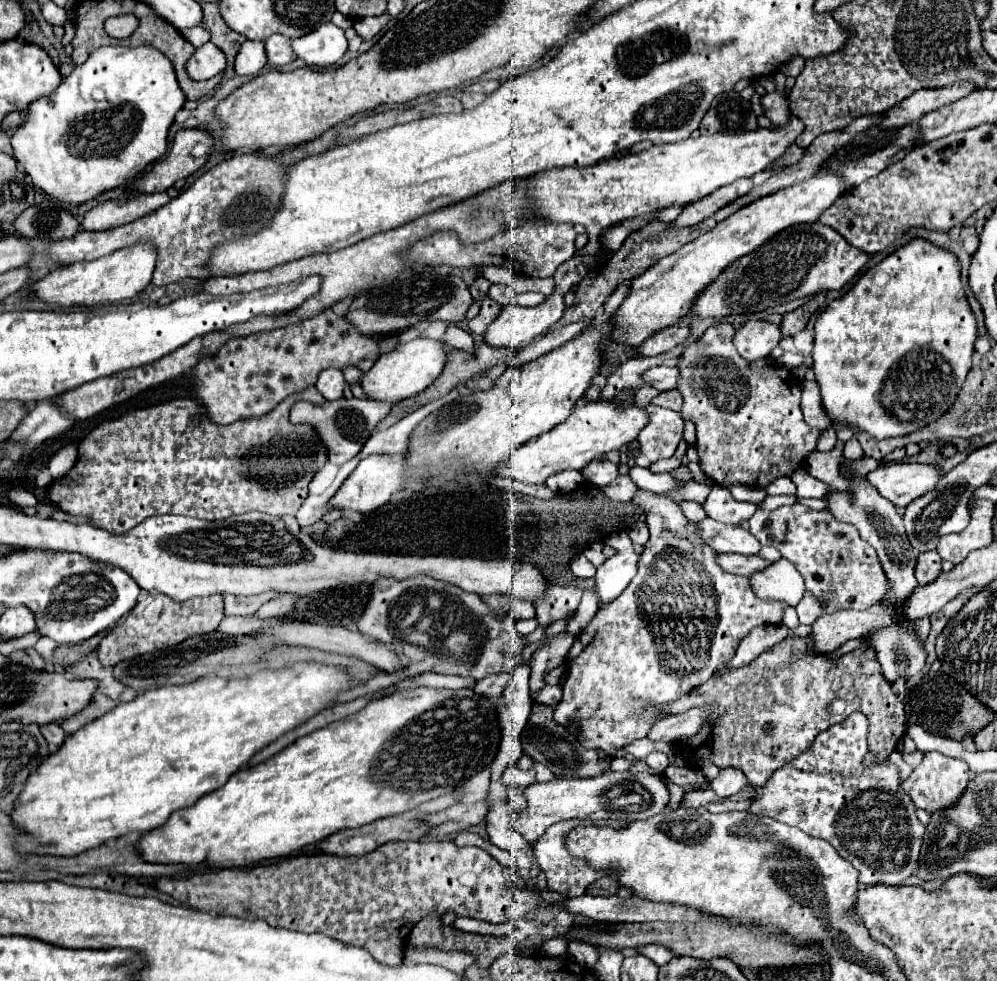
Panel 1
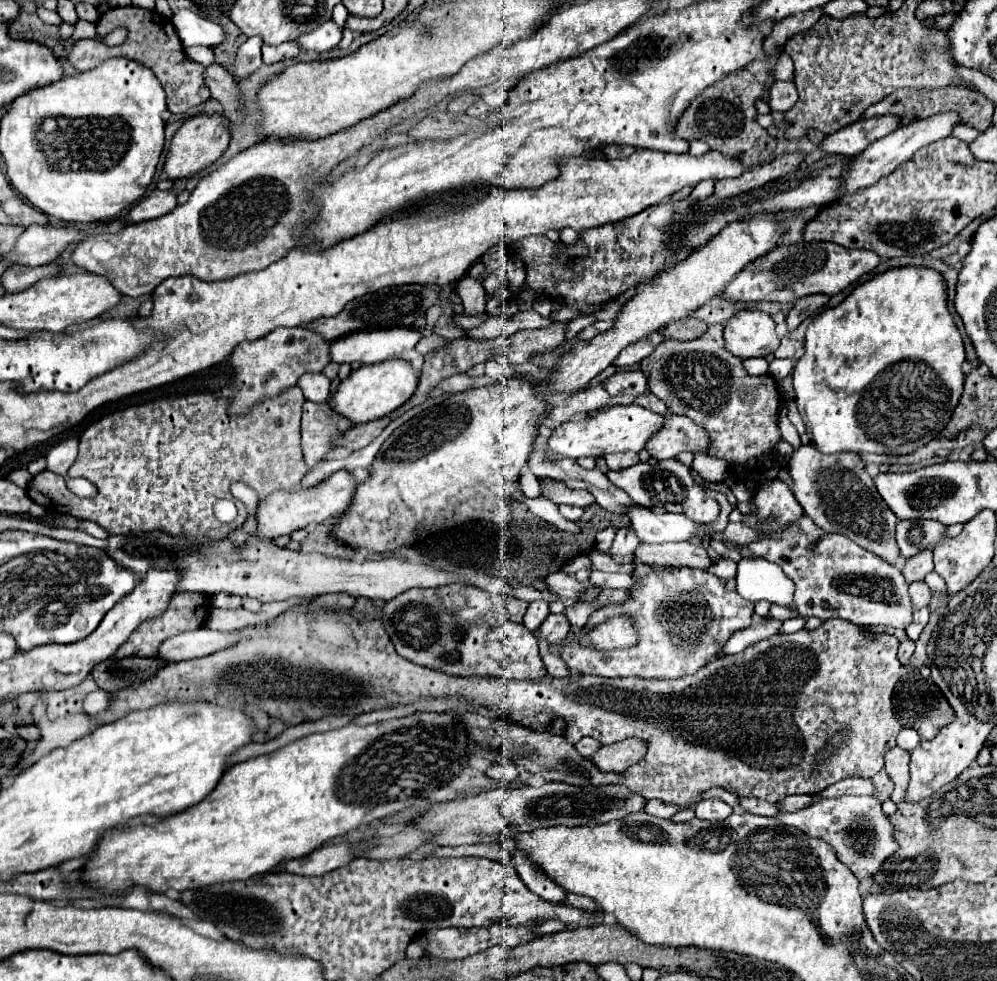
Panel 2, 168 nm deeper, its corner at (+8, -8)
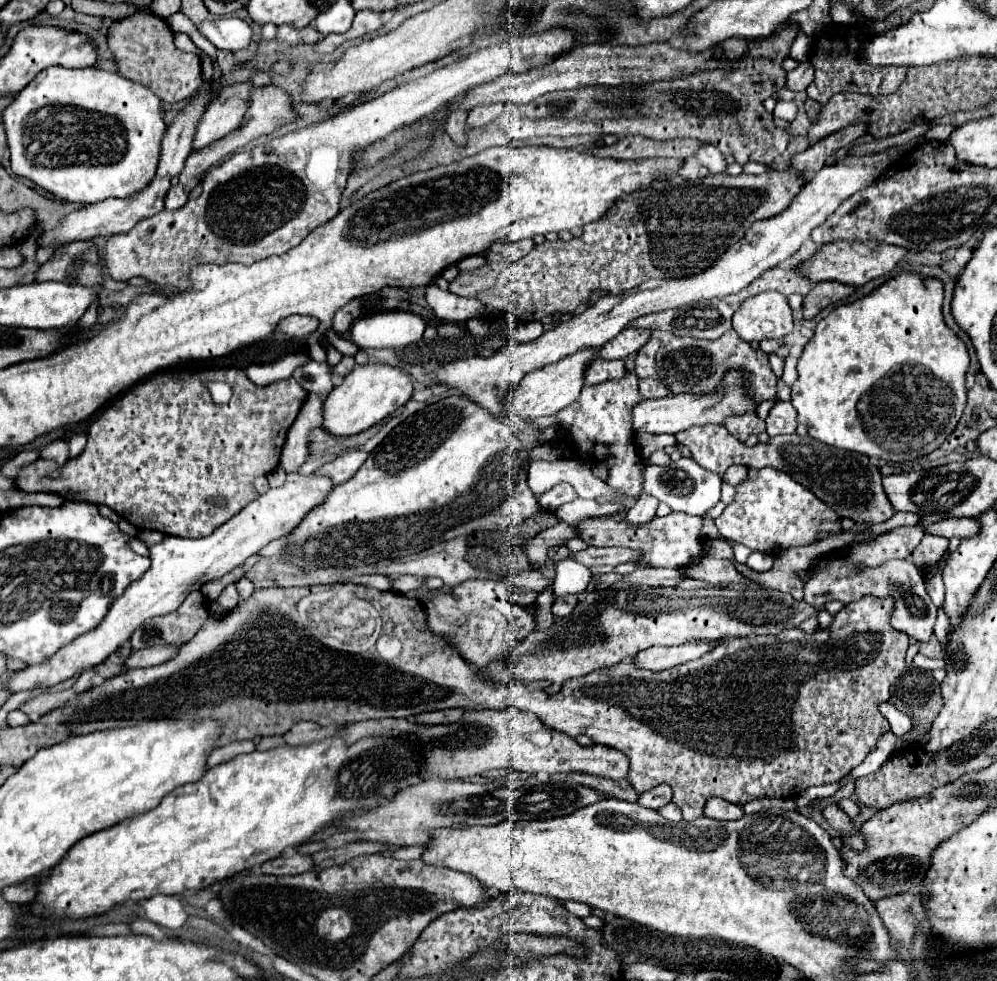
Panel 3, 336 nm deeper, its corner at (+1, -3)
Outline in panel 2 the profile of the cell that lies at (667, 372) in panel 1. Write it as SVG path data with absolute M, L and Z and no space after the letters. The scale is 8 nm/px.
M642 370L618 372L618 374L610 376L608 380L604 380L602 384L604 384L604 388L608 390L610 396L618 396L618 394L640 396L640 394L648 392L648 378Z

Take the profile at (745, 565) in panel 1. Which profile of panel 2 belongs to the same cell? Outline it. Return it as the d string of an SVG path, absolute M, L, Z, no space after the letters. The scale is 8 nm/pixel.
M640 544L636 548L636 560L644 564L660 566L690 566L708 570L714 566L712 558L700 544Z

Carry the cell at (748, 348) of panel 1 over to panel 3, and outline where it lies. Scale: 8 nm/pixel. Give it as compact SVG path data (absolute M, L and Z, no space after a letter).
M765 291L749 297L733 313L733 329L745 341L781 339L793 331L793 315L787 297Z

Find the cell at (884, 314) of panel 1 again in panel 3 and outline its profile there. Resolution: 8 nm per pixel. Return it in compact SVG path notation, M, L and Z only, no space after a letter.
M901 273L893 279L889 279L887 283L883 283L879 289L875 289L871 295L857 299L855 303L849 305L839 305L833 313L829 313L825 319L821 319L817 323L815 335L813 339L807 343L799 363L797 363L797 381L791 387L791 403L797 409L797 421L803 423L807 429L807 433L817 439L823 441L831 447L839 447L839 449L847 449L847 451L855 451L867 457L877 457L887 461L889 465L905 465L911 463L919 457L929 455L931 451L935 451L939 445L945 443L945 439L953 433L953 429L957 427L963 407L965 407L965 399L967 399L967 389L965 389L965 373L969 367L969 353L965 343L945 325L943 321L943 313L941 313L941 303L943 303L943 283L939 279L923 279L915 273Z

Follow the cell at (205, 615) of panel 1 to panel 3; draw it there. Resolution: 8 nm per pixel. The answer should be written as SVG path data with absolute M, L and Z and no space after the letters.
M191 591L177 611L147 619L147 625L139 627L131 635L131 645L133 649L143 649L151 645L187 643L209 619L209 615L211 611L207 599L201 595L201 591Z

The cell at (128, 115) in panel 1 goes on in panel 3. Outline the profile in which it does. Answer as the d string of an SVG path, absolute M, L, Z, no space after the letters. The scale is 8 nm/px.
M49 67L41 71L7 107L3 115L7 143L11 151L11 169L15 175L27 177L41 185L59 201L99 203L109 197L125 199L135 191L147 187L153 179L161 137L165 133L161 99L149 89L117 73L97 67L91 69L63 69Z

